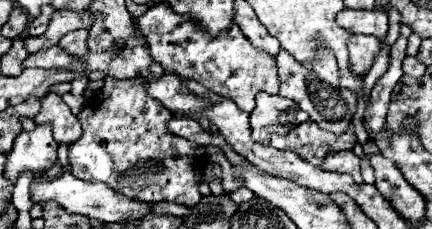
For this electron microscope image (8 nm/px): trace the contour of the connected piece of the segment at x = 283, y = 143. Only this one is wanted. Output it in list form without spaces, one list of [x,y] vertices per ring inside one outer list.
[[[306,120],[292,128],[285,137],[273,133],[270,145],[279,150],[292,150],[312,165],[321,166],[327,154],[340,152],[340,150],[352,150],[356,142],[358,140],[356,140],[352,122],[348,130],[338,136],[338,134],[321,130],[312,120]]]

